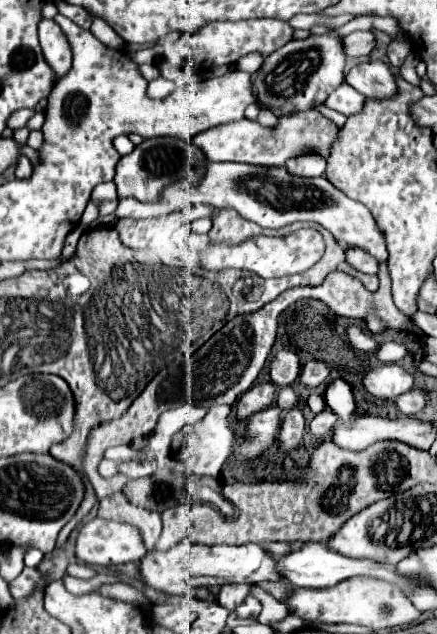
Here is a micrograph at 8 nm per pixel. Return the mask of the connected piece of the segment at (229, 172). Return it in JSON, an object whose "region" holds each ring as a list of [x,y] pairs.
{"region":[[[209,163],[205,169],[205,177],[197,185],[189,185],[189,181],[181,179],[167,185],[165,193],[157,201],[137,201],[133,197],[119,199],[119,207],[115,215],[131,217],[131,219],[147,219],[167,215],[179,209],[191,209],[195,205],[209,205],[213,209],[235,209],[243,219],[261,225],[263,229],[279,229],[291,225],[295,221],[311,221],[319,223],[327,231],[335,235],[339,243],[359,245],[379,261],[387,261],[385,237],[379,233],[379,225],[375,223],[369,209],[349,199],[345,193],[337,191],[325,177],[305,179],[293,177],[285,167],[259,167],[245,163]]]}

